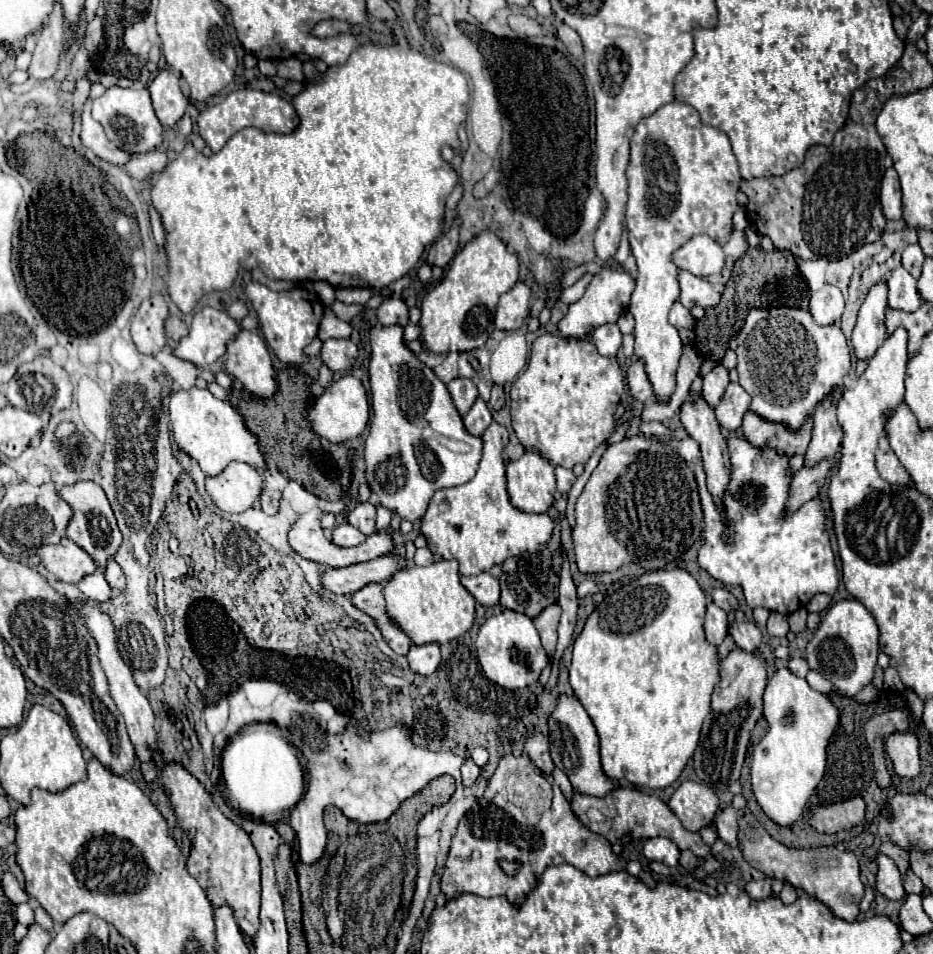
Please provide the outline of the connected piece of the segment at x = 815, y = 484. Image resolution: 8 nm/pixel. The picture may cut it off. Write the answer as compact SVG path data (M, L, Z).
M822 460L820 464L812 466L812 468L800 468L792 482L790 482L790 492L788 492L788 502L784 508L784 514L792 514L792 510L798 510L800 506L804 506L804 502L812 500L818 492L820 486L824 486L824 480L830 474L830 460Z

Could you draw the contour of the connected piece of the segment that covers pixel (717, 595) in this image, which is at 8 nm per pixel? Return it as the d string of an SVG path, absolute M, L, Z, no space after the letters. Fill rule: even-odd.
M724 586L714 588L714 590L710 592L710 598L712 598L712 602L716 602L716 606L720 606L724 612L730 612L730 610L736 610L736 608L738 608L736 598L734 598L734 596L728 592L728 588L724 588Z

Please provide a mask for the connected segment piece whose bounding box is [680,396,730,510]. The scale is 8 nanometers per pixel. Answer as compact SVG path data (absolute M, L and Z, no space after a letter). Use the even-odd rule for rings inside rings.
M700 396L696 402L690 402L686 400L682 404L682 412L680 412L680 420L682 420L682 426L686 428L686 432L698 442L700 450L702 450L702 466L704 466L704 472L706 472L706 484L708 484L708 492L714 496L716 500L716 506L718 510L724 510L724 492L728 488L728 482L730 482L730 454L728 454L728 446L726 446L726 440L720 432L720 426L716 422L716 416L714 416L714 410L704 402L704 398Z

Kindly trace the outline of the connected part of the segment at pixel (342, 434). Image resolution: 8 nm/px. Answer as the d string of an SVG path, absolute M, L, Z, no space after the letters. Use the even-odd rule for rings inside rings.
M342 376L340 380L332 382L310 404L310 410L308 410L308 420L312 424L312 430L320 438L326 438L332 444L342 444L350 438L360 436L364 432L364 428L368 426L368 418L370 418L370 406L368 406L368 398L366 398L366 390L364 390L362 382L354 376Z

